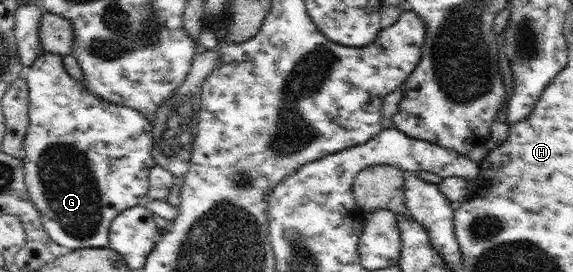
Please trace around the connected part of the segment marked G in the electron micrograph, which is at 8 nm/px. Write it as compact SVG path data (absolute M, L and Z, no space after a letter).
M44 51L24 73L29 88L30 101L29 127L26 131L23 148L25 155L22 158L25 162L24 182L26 183L31 201L41 216L45 231L55 243L58 243L61 247L70 248L72 251L76 251L77 248L106 247L109 244L109 228L111 222L117 217L117 214L143 203L143 200L147 196L150 172L152 167L156 165L151 153L153 147L153 125L135 108L118 106L94 95L85 87L82 80L74 79L68 74L66 69L64 69L64 65L62 65L62 59L63 56L59 54Z

